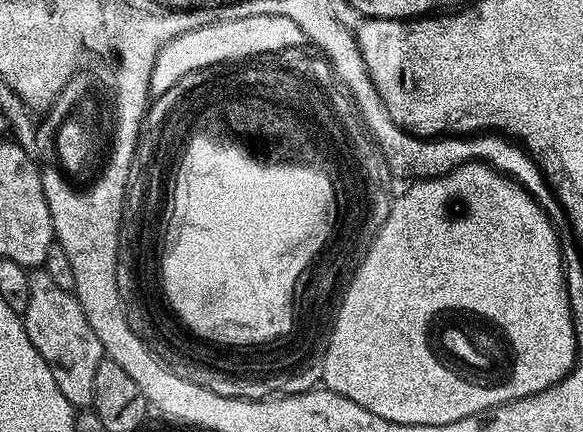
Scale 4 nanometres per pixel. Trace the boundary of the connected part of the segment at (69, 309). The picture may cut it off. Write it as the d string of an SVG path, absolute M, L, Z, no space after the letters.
M43 270L29 271L30 302L26 302L26 310L22 314L24 329L34 342L34 350L46 358L46 366L50 366L50 374L54 374L54 382L58 382L58 390L77 410L92 408L94 398L94 374L98 374L98 366L106 357L102 342L98 342L98 334L90 330L90 322L86 322L86 314L82 314L82 306L76 301L73 293L62 290Z

